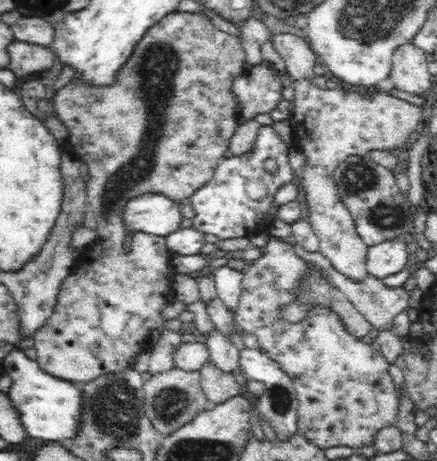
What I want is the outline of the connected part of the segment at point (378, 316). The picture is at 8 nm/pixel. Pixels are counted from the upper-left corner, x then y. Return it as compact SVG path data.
M299 244L293 246L293 250L302 260L320 267L324 273L326 273L326 279L332 286L335 286L338 290L342 291L342 294L349 300L358 311L368 318L374 328L378 331L376 341L380 344L379 353L386 359L389 365L397 365L398 357L403 353L400 338L398 335L392 332L392 321L399 313L406 312L410 321L419 319L419 309L409 306L409 295L406 291L406 287L389 287L384 284L382 278L374 276L374 274L367 273L362 281L355 281L354 278L346 277L344 274L340 274L331 264L330 261L321 253L312 253L305 251Z

